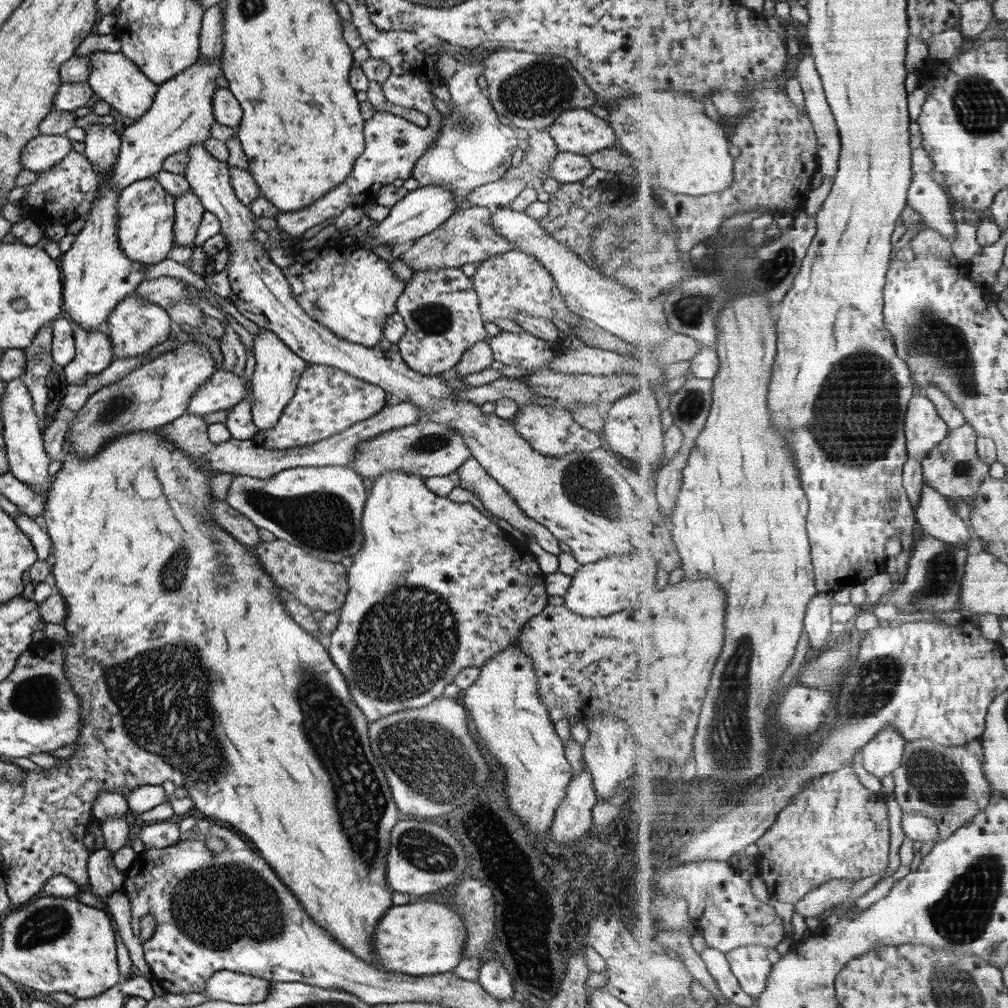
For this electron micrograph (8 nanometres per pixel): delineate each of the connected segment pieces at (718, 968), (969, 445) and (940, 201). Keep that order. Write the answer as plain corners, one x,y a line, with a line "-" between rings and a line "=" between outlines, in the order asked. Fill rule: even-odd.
706,947
701,952
703,960
707,963
710,974
715,978
719,989
730,1000
730,1003
739,1006
750,1007
757,1003
745,992
738,982
736,975
732,971
730,960
727,958
726,952
721,952
716,948
=
965,424
949,432
946,440
930,452
930,455
922,460
924,468
925,484
933,485
943,496
965,505
973,505
982,484
989,479
988,464
983,463
978,453
978,438
975,428
971,424
=
915,173
908,196
908,206
924,216
924,222
931,229
941,233
949,242
957,236
957,224
953,219
953,206
948,190
933,180
929,173

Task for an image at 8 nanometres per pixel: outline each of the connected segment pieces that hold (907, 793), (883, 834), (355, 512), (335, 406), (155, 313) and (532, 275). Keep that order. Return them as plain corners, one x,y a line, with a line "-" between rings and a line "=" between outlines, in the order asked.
928,738
906,743
905,754
901,766
893,772
895,794
904,810
913,810
932,818
940,828
939,841
953,836
962,826
974,821
974,818
990,806
993,795
991,781
983,771
986,764
986,750
979,739
973,742
949,746
942,745
=
853,765
817,777
779,814
775,824
757,842
757,875
767,886
770,897
793,906
814,888
831,880
861,880
888,870
891,830
884,794
863,786
=
306,466
283,469
271,478
251,478
244,474
233,474
225,494
225,502
242,516
246,516
257,528
272,532
277,539
301,548
309,556
339,562
345,556
352,557
357,554
361,548
361,517
366,493
362,478
349,467
=
311,365
301,374
294,396
280,412
273,428
261,430
263,440
257,442
267,450
299,448
321,441
359,423
381,410
385,392
377,386
358,380
345,372
325,365
=
129,293
113,307
104,322
104,329
111,339
112,360
147,353
150,348
166,340
172,325
164,308
143,300
137,293
=
514,248
503,254
490,256
476,265
475,272
470,279
472,289
478,298
481,318
485,323
493,322
496,318
514,320
514,314
521,311
549,320
555,316
570,328
585,322
585,319
567,310
550,273
535,257
526,252
519,252

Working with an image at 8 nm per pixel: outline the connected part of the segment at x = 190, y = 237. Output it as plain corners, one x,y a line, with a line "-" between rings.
191,192
174,197
174,223
172,224
174,245
194,247
195,233
203,211
200,200

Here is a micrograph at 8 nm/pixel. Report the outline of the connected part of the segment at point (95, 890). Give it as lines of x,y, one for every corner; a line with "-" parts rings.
105,847
90,851
86,862
86,874
88,876
87,890
99,902
106,905
106,896
114,890
120,890
123,884
123,873
116,870
112,856

